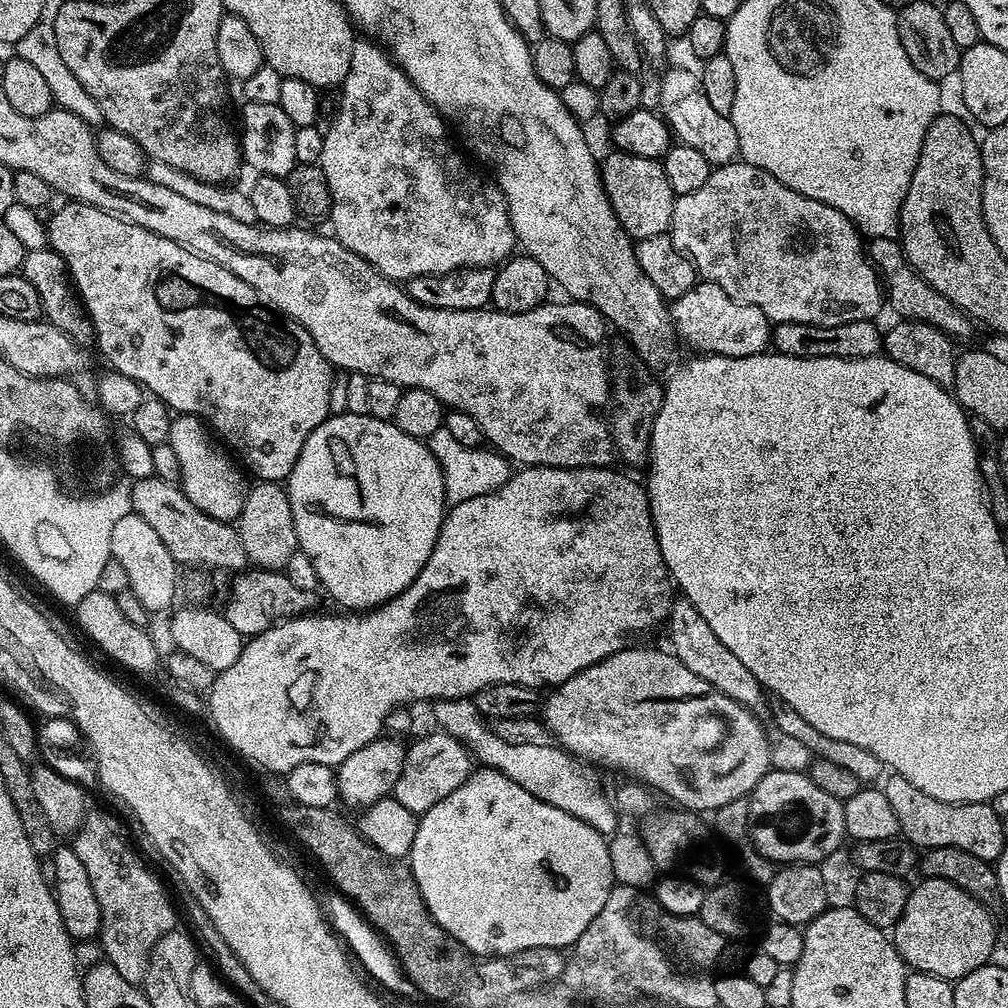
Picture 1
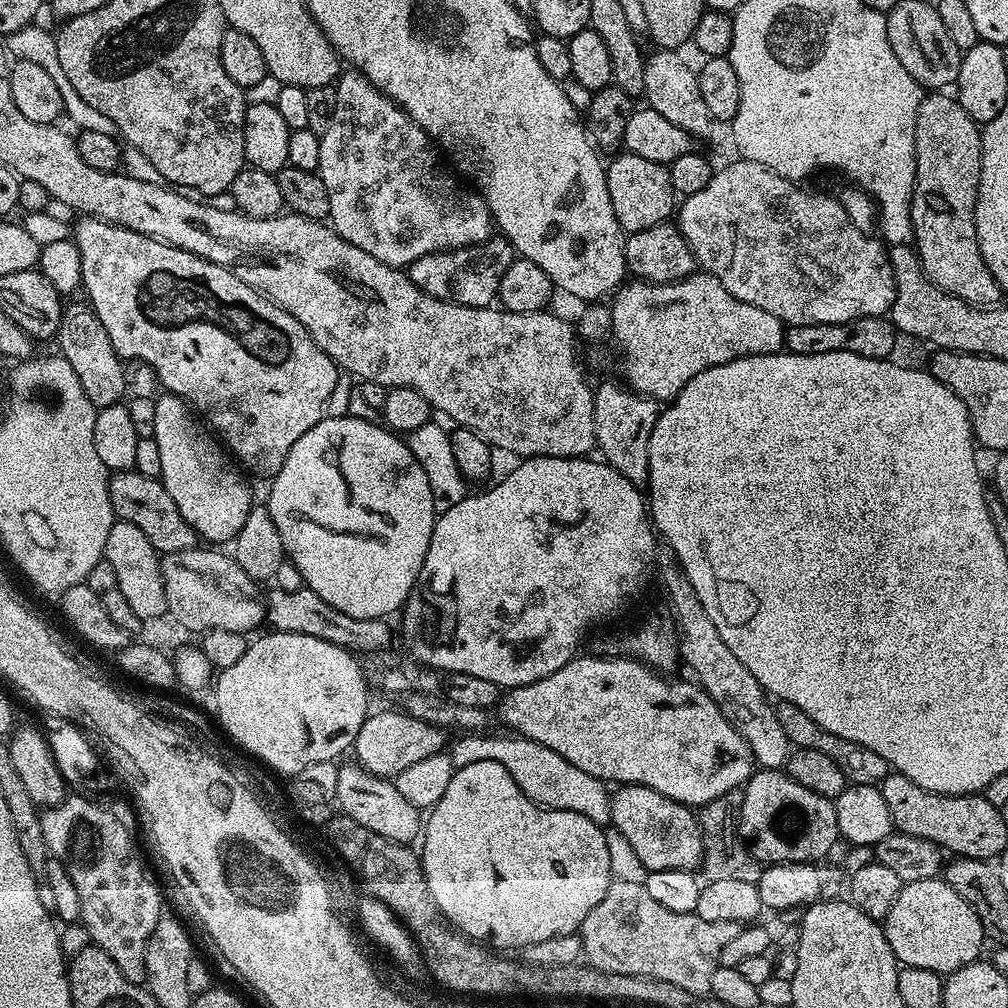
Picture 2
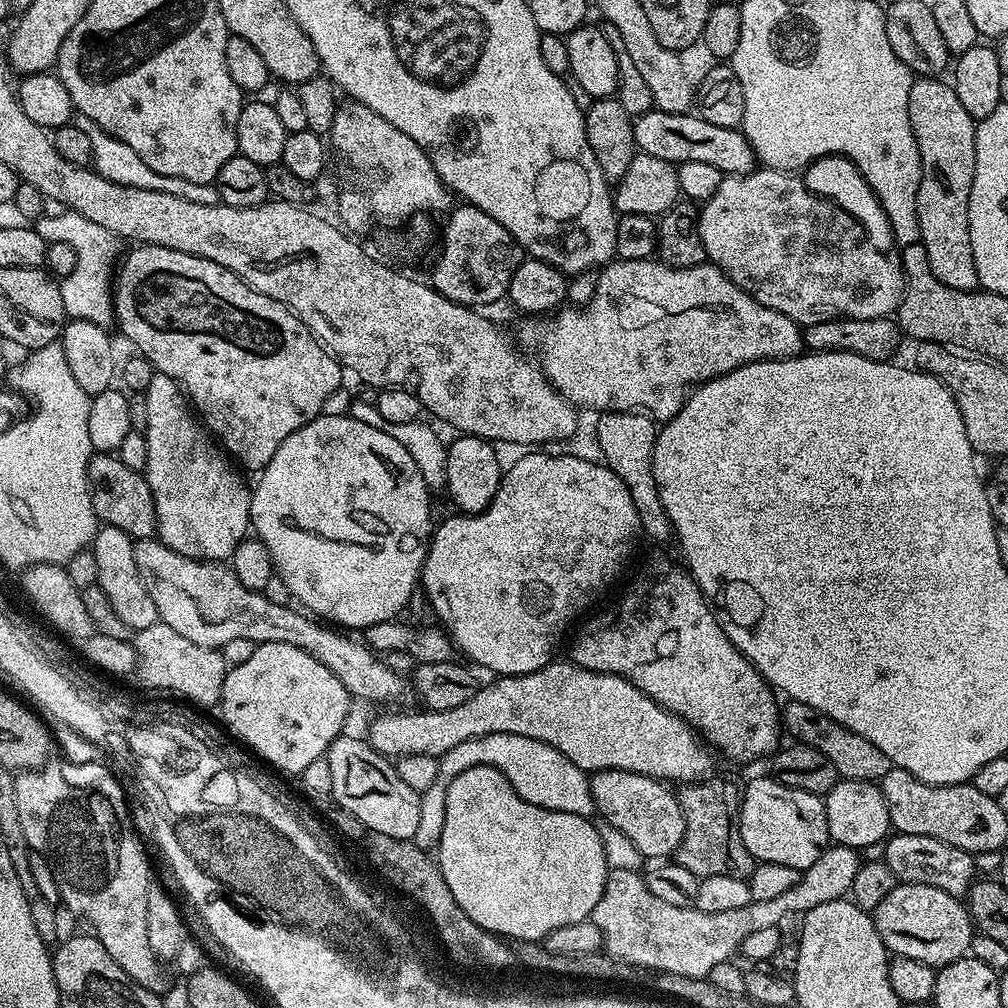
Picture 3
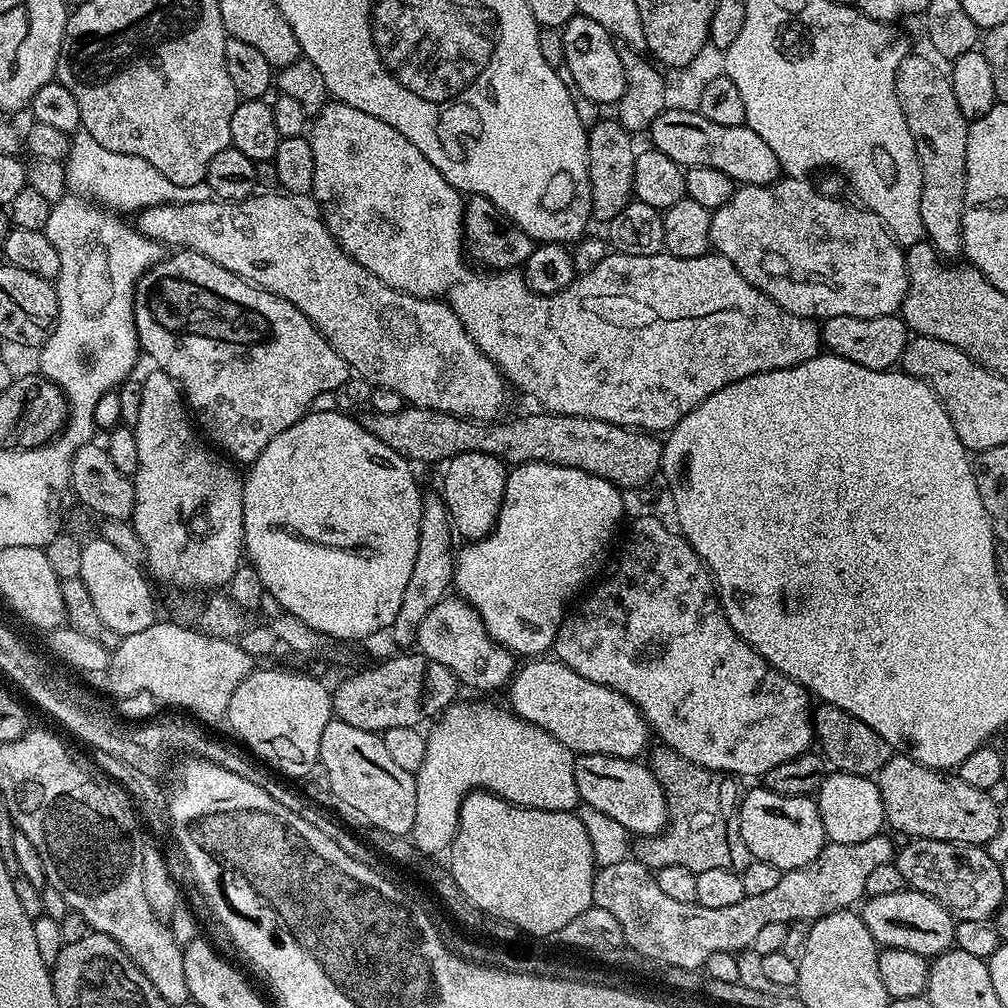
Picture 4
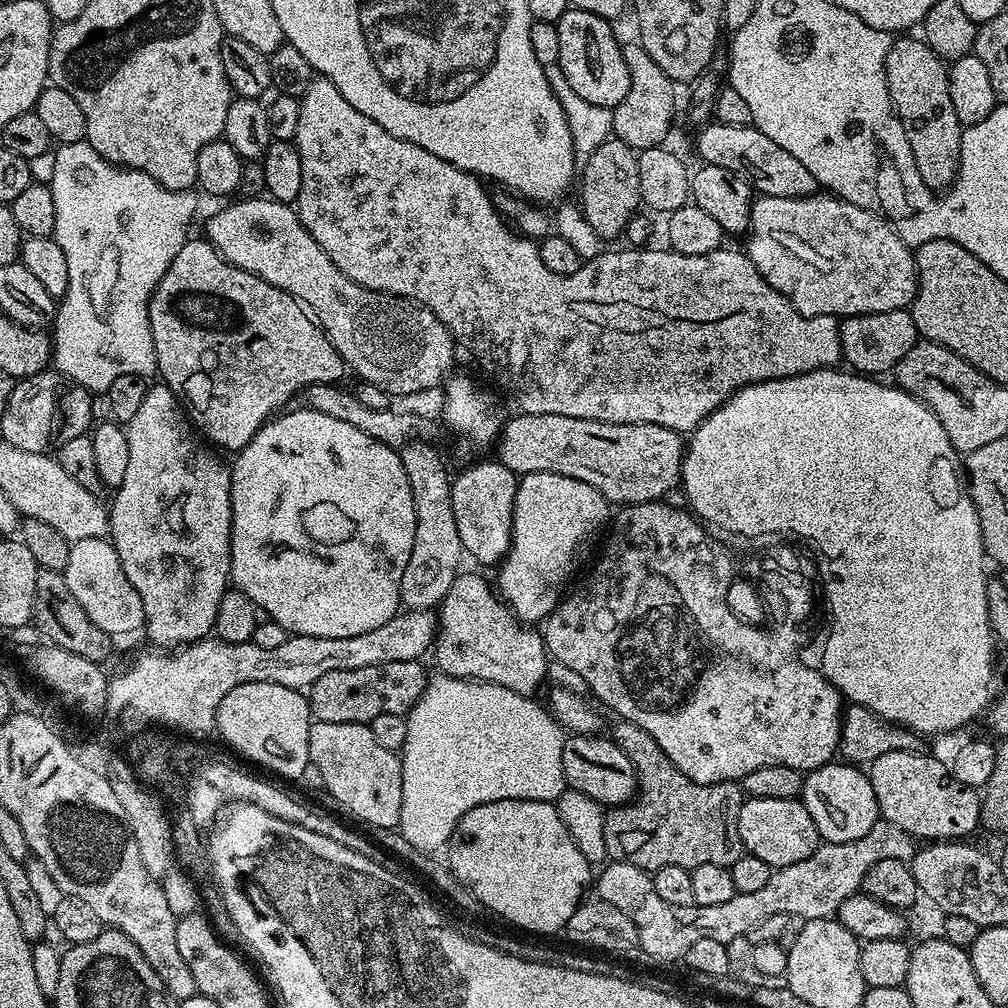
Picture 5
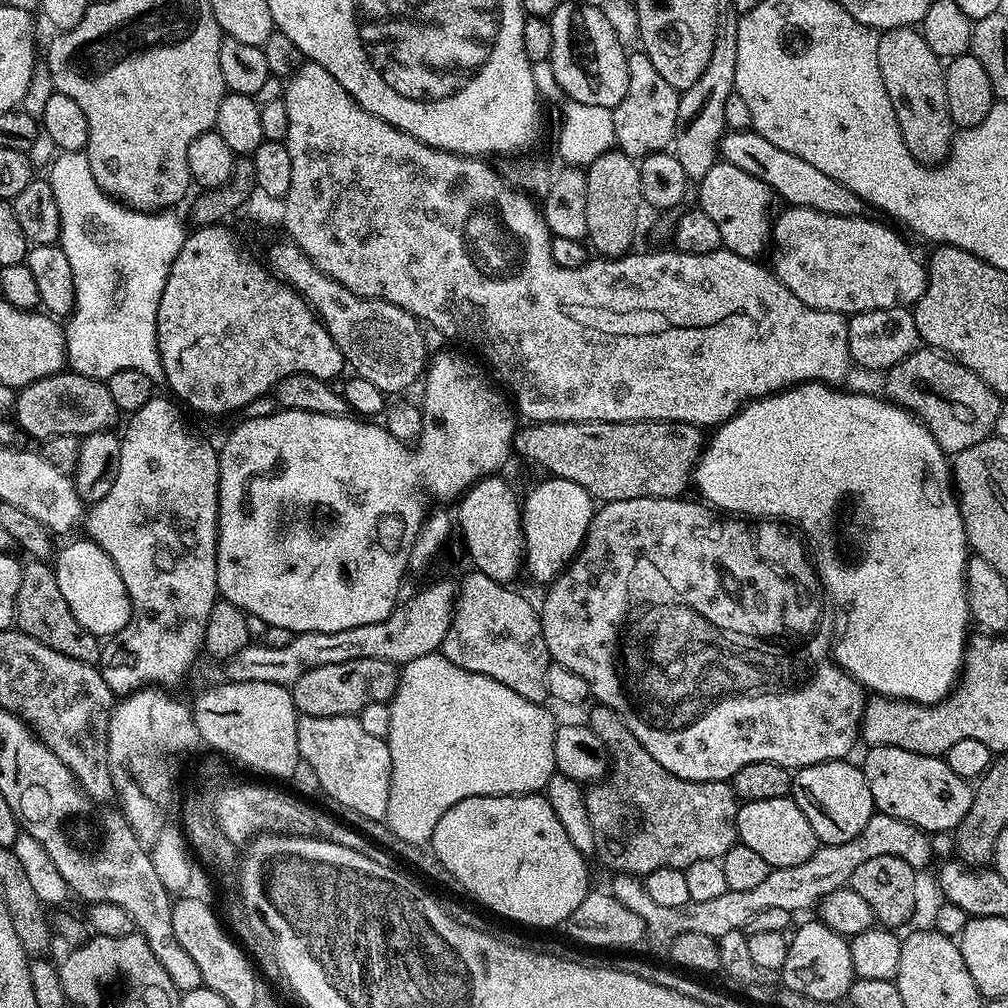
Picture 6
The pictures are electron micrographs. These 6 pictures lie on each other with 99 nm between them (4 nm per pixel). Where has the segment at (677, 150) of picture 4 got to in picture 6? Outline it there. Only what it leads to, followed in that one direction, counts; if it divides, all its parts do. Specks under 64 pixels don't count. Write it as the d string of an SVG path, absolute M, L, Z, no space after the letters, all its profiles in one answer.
M755 130L729 131L720 141L719 155L727 163L738 166L738 170L746 170L746 174L766 182L766 186L772 189L779 199L781 196L785 200L783 202L785 205L818 210L822 214L831 216L863 217L865 215L865 202L862 198L858 198L858 194L854 194L854 190L846 190L846 186L842 186L842 182L830 178L830 174L822 174L822 170L818 170L815 166L810 166L810 162L798 158L798 154L778 150L778 146L774 146L774 142L766 142L766 138L759 136Z

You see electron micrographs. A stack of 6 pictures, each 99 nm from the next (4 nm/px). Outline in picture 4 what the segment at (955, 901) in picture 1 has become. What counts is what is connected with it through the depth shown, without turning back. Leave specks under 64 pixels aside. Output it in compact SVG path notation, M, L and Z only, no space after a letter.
M905 890L894 894L878 894L868 896L863 904L864 909L859 909L858 914L880 948L914 950L914 954L935 958L953 947L956 920L925 892Z

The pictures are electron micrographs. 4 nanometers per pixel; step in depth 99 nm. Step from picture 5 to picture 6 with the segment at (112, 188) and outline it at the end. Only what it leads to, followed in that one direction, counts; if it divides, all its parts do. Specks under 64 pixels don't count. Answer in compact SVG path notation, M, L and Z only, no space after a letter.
M87 151L60 152L52 164L52 173L46 176L47 182L54 190L54 202L58 202L60 224L66 224L66 230L72 224L80 224L86 216L102 216L102 220L120 220L120 234L126 234L128 256L130 256L130 322L134 330L120 330L118 336L100 336L100 344L86 338L86 330L74 330L74 334L65 331L64 343L68 345L67 363L71 371L89 376L95 380L108 381L110 374L118 374L118 370L142 370L153 382L160 386L165 383L160 351L156 345L156 311L162 298L162 290L166 286L168 272L172 268L174 258L182 250L186 239L186 231L175 216L175 211L161 210L154 213L138 212L104 193L94 182L94 174L90 174L90 162Z

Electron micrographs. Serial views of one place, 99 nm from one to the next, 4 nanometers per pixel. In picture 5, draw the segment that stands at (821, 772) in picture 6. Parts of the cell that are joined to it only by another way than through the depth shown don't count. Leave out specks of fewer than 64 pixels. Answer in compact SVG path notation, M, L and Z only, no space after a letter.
M829 762L820 768L814 769L813 772L807 773L804 778L802 789L802 803L804 809L814 818L814 826L818 830L821 841L830 844L841 844L842 842L854 842L862 838L874 826L876 820L881 819L878 798L874 798L874 786L870 786L867 771L853 766L847 762Z

